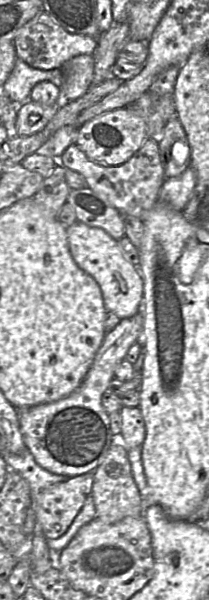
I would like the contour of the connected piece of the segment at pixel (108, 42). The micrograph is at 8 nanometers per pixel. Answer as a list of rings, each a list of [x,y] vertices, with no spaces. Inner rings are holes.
[[[114,22],[111,27],[101,33],[98,38],[98,46],[94,52],[94,76],[93,85],[96,86],[108,78],[116,78],[111,73],[118,52],[129,39],[129,24],[126,22]]]

